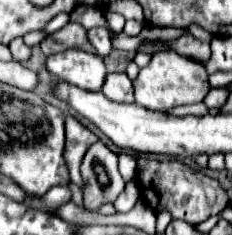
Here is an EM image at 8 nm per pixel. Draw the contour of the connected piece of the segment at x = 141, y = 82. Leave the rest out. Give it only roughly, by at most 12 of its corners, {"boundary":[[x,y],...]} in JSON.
{"boundary":[[174,50],[134,80],[136,104],[168,110],[202,102],[208,72]]}

